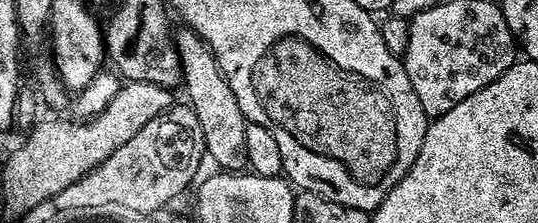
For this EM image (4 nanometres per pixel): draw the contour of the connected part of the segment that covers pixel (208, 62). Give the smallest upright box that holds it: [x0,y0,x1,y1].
[177,28,249,172]

